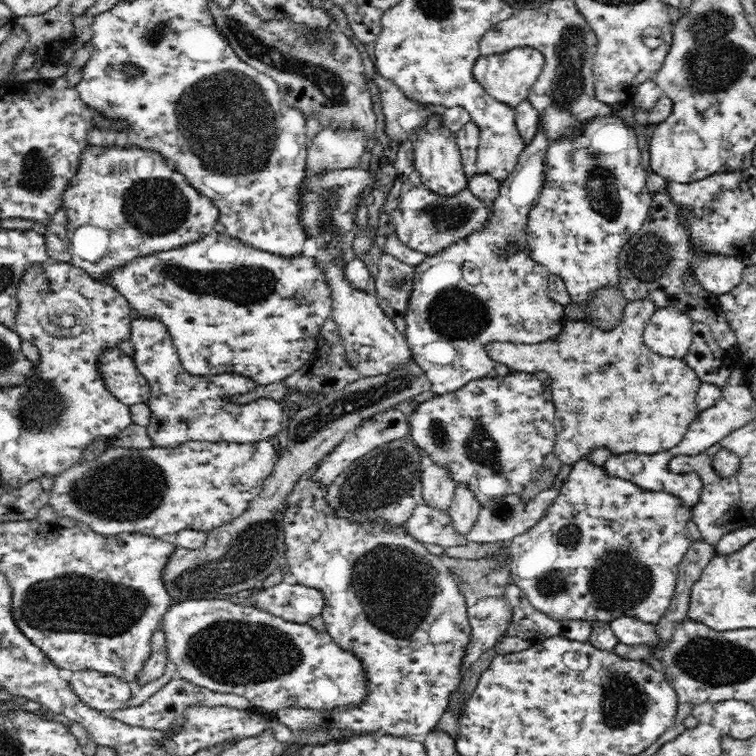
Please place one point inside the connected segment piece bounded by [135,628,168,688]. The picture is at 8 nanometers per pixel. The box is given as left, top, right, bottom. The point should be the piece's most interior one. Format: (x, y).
(153, 667)

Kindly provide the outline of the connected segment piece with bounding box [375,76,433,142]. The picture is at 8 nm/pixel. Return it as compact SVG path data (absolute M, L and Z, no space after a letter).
M377 76L375 82L381 89L381 106L385 114L387 133L398 142L411 140L433 109L407 101L404 94L382 76Z

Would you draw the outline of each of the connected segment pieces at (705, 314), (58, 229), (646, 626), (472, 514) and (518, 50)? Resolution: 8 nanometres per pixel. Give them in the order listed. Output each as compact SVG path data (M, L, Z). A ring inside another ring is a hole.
M650 163L645 164L645 168L650 172L647 185L653 198L652 204L648 218L638 232L628 239L620 253L618 285L628 300L649 296L654 299L658 308L676 308L688 315L693 322L708 325L716 342L733 352L736 337L723 315L716 295L701 286L690 270L691 222L695 217L695 210L689 204L674 200L669 191L670 182L652 171Z
M58 209L45 223L44 233L47 253L60 262L71 262L66 230L66 211Z
M624 616L609 622L618 641L624 644L648 644L657 640L655 624L644 622L639 618Z
M458 482L454 499L449 507L457 530L460 532L470 530L481 507L482 503L478 501L472 485L469 482Z
M533 46L516 47L499 55L481 56L474 65L476 78L485 86L486 92L498 102L503 102L515 109L526 99L528 89L540 76L546 66L546 57L541 50Z

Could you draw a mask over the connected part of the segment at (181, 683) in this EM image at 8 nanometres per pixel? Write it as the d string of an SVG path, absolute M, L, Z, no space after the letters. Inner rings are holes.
M175 677L154 695L147 698L141 705L127 709L116 709L107 713L107 715L122 720L122 722L130 726L141 726L146 729L162 731L166 730L166 728L174 728L176 722L180 722L180 716L182 716L182 712L184 712L184 708L188 704L206 704L208 706L223 704L224 706L237 706L237 708L244 709L253 708L253 703L240 695L213 691L206 687L195 685L188 679Z

